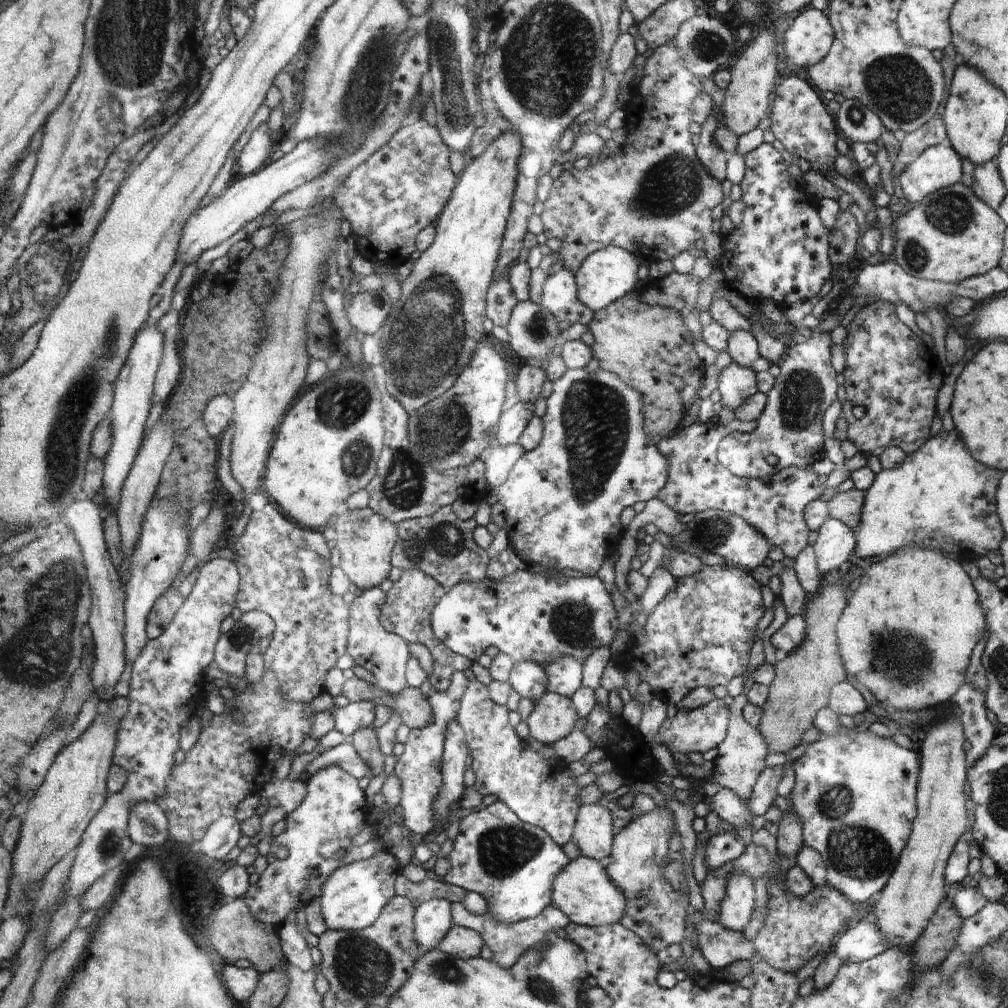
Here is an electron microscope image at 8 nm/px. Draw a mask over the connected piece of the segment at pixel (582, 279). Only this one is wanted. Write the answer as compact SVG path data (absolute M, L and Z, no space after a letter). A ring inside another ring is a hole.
M615 246L603 248L595 252L595 256L587 256L587 260L583 260L583 264L573 274L579 302L589 310L599 312L609 304L613 304L615 300L621 300L623 294L627 294L635 284L635 270L637 270L637 260L627 250L621 250Z

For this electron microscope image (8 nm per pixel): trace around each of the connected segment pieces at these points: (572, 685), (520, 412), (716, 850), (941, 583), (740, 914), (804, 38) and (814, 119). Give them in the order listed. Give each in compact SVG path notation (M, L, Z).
M561 656L557 662L543 666L549 676L549 692L571 698L583 684L583 664L573 656Z
M521 400L513 408L503 412L497 436L499 444L517 446L519 440L523 438L523 432L535 418L535 412L537 412L537 402L521 402Z
M715 834L705 842L705 868L707 872L721 868L727 862L737 860L745 852L745 844L739 838L733 838L731 834Z
M907 544L903 546L899 552L887 556L885 560L877 560L877 562L867 562L863 564L863 576L859 578L859 588L851 594L851 600L847 600L847 608L843 608L843 616L839 616L839 654L843 656L843 664L847 668L847 674L851 678L855 678L859 684L863 684L867 690L871 690L871 694L875 696L875 700L887 708L889 712L921 712L921 710L929 710L929 708L937 708L939 704L949 706L955 692L965 684L965 672L969 666L969 658L971 658L971 648L977 644L981 632L983 632L983 624L987 620L983 620L981 614L981 600L977 600L979 594L975 594L977 590L973 590L975 586L971 586L967 574L961 570L961 566L955 562L955 558L951 556L943 556L939 554L939 550L931 550L931 548L919 548L915 544Z
M733 870L727 876L725 896L717 918L721 926L735 932L741 932L741 928L749 920L749 914L753 912L753 882L743 872L745 870Z
M809 8L795 16L789 30L785 32L785 56L783 64L791 68L809 70L811 64L819 62L829 54L833 44L833 26L829 26L827 18L821 10Z
M797 76L783 78L775 90L775 102L771 104L771 126L769 132L773 134L777 146L789 150L791 154L803 158L809 162L809 170L815 170L819 174L833 170L835 162L835 128L825 112L819 96Z

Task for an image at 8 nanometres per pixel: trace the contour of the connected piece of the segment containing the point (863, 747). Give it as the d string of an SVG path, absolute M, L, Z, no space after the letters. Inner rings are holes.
M831 708L819 710L813 726L819 738L805 746L803 758L793 760L795 784L787 790L789 796L785 800L791 808L789 812L797 816L803 844L809 850L815 850L827 866L827 886L853 904L861 904L871 896L879 896L911 834L915 818L915 780L919 770L917 758L913 752L897 746L891 738L881 738L869 730L849 732L847 726L839 722L839 714Z

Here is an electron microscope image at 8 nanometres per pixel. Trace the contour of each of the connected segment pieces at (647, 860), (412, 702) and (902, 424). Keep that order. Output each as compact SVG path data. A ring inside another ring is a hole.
M661 806L653 812L639 814L635 820L627 824L621 832L615 834L615 844L611 848L611 862L607 866L609 878L615 882L619 890L623 890L627 898L627 912L619 924L631 930L635 936L643 940L653 952L661 950L667 944L679 944L685 938L685 912L687 896L679 894L667 878L667 868L673 864L671 856L671 840L673 840L673 818Z
M351 678L345 680L343 684L343 696L349 698L349 702L375 702L375 704L389 704L389 706L397 704L397 710L403 714L405 726L409 730L423 730L435 722L433 704L429 698L423 696L421 688L409 686L395 702L381 686L377 684L371 686L365 680Z
M867 302L847 326L847 336L843 340L845 348L845 370L843 370L843 386L845 386L845 400L841 418L847 422L847 440L855 444L861 456L879 456L885 448L901 448L907 454L913 454L921 448L929 438L929 424L935 412L935 394L941 388L941 366L935 352L919 342L919 338L903 326L895 312L893 304L887 302ZM855 406L863 406L863 416L855 420L851 410Z

